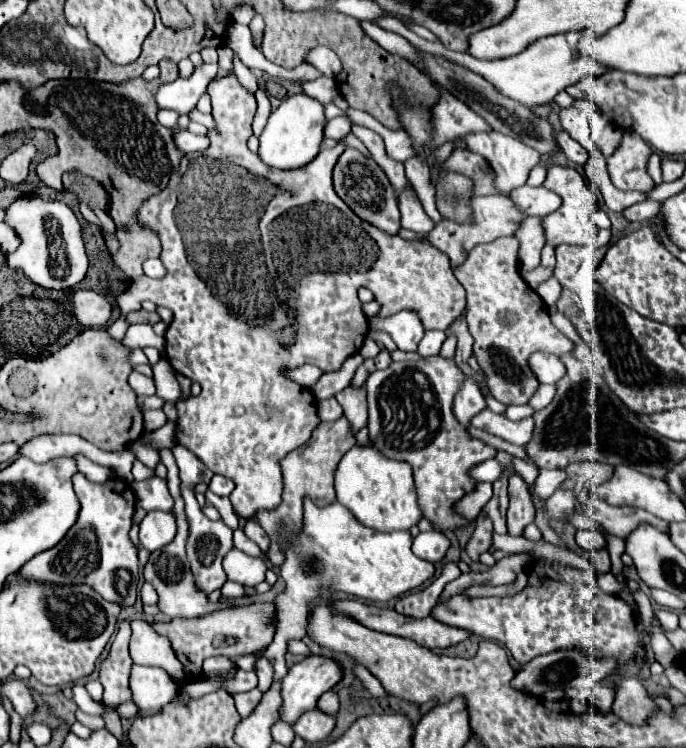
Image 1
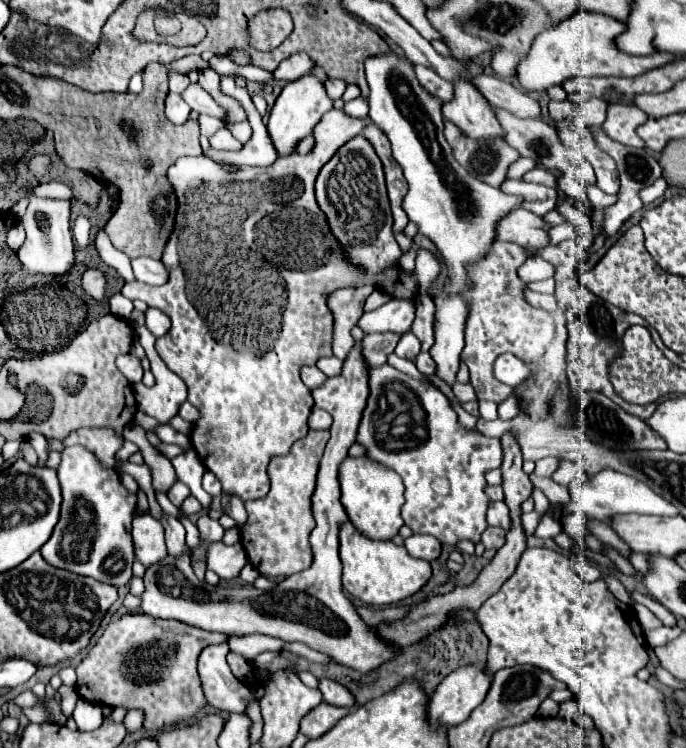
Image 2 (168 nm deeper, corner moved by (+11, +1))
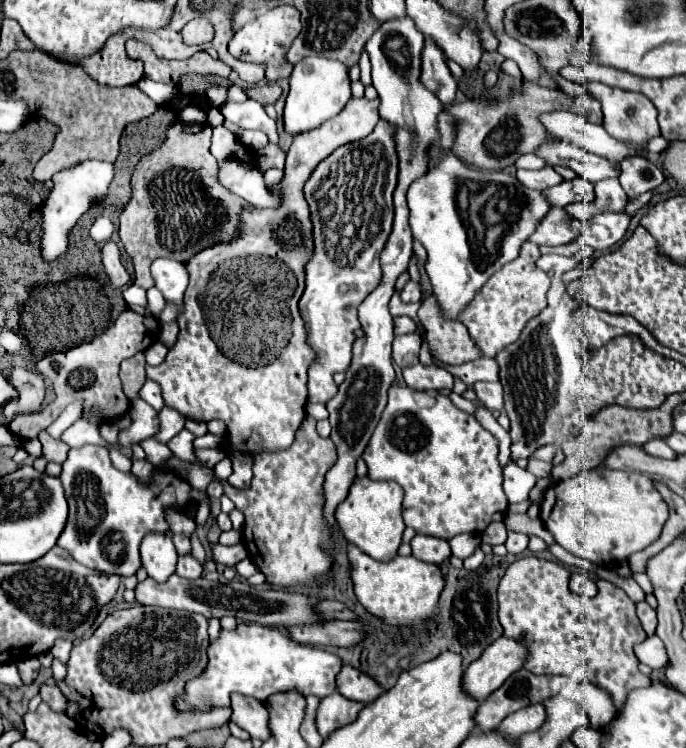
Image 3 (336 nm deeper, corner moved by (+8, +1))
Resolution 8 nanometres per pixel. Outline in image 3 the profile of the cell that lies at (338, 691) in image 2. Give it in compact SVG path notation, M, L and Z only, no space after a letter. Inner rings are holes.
M343 666L339 676L337 676L337 692L341 696L347 696L349 700L355 702L363 702L369 704L373 702L383 690L377 686L375 680L371 680L369 676L357 672L351 666Z

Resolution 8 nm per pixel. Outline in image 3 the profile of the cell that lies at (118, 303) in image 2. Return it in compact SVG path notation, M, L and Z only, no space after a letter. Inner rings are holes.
M135 284L129 286L129 288L123 292L123 298L125 298L127 306L135 306L135 304L145 306L145 290L139 288L139 286L135 286Z

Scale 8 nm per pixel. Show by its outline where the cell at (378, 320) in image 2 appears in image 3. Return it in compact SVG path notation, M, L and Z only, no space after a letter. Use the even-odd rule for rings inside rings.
M407 282L405 284L405 288L401 290L401 298L403 298L403 302L417 302L419 298L421 298L421 292L419 292L419 286L415 284L415 282Z

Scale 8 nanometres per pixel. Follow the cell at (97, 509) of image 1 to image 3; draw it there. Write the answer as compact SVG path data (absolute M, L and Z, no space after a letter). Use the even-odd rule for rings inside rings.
M89 444L71 448L59 476L69 502L69 518L57 546L71 552L71 558L79 564L101 574L117 574L121 578L133 576L141 566L139 544L145 532L165 532L169 528L165 522L165 508L173 506L183 512L187 504L189 508L195 508L203 498L201 490L189 486L173 470L153 472L153 476L155 482L151 486L141 486L133 474L123 474L113 468L107 448ZM105 538L107 550L103 548Z

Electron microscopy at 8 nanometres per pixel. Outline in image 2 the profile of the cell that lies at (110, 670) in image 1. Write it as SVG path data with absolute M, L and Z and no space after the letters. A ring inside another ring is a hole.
M144 612L124 614L124 616L120 616L118 620L114 620L114 622L108 624L108 628L106 628L104 634L100 636L100 640L90 648L90 652L86 654L86 658L76 666L76 676L78 676L78 680L76 680L76 692L78 692L78 696L80 696L82 700L86 700L86 702L90 702L90 704L110 706L110 708L122 706L124 710L142 710L142 712L144 712L144 730L148 730L148 732L160 732L160 730L164 730L166 726L176 726L176 724L180 724L180 722L184 722L184 720L194 718L194 716L208 704L202 686L192 686L192 674L194 674L194 676L198 674L198 656L200 656L200 652L202 652L208 644L216 644L216 642L220 642L220 640L226 642L228 636L226 636L226 634L216 634L216 632L204 632L204 630L194 628L194 626L188 626L188 624L184 624L184 622L180 622L180 620L152 618L152 616L144 614Z

